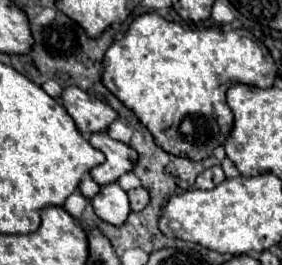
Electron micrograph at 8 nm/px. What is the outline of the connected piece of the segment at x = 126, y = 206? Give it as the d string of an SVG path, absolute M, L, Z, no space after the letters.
M116 182L106 184L100 188L100 192L94 196L92 208L96 216L112 226L122 226L130 214L130 202L126 190L122 190Z

